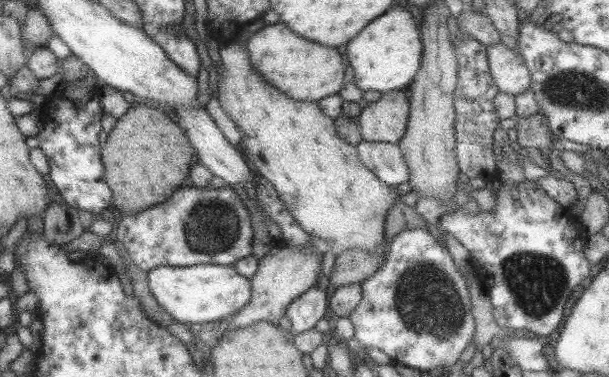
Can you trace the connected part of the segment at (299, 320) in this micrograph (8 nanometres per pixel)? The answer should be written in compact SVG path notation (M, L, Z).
M318 282L300 297L292 300L288 306L286 317L292 322L291 331L299 334L314 329L328 309L328 293L320 289Z

